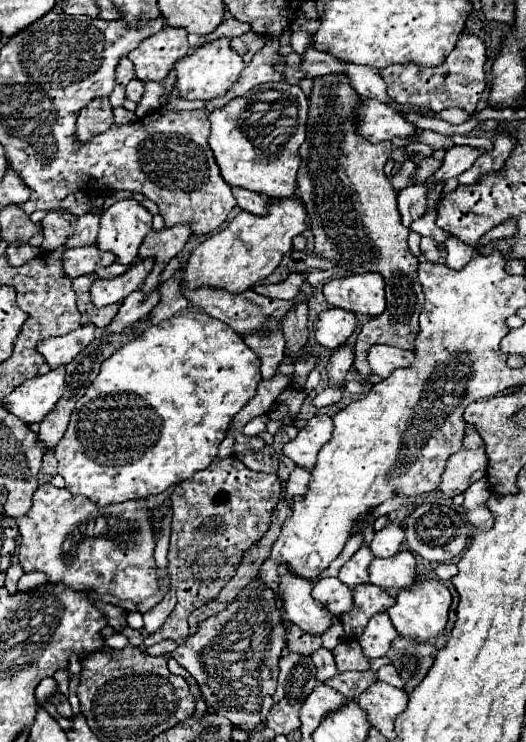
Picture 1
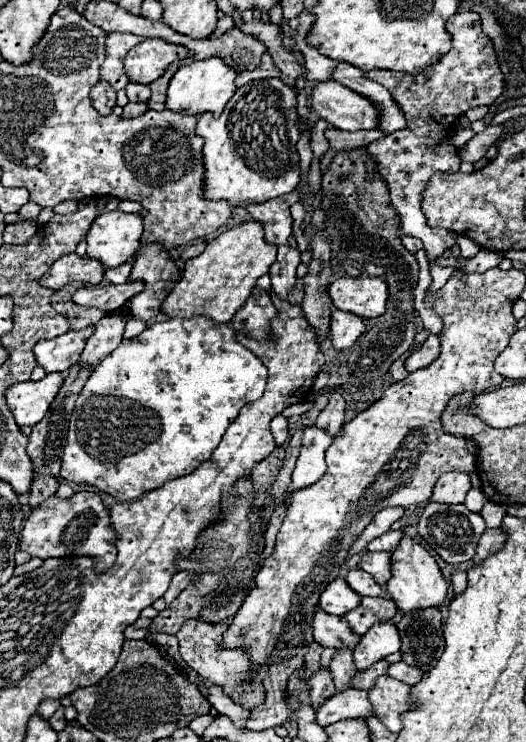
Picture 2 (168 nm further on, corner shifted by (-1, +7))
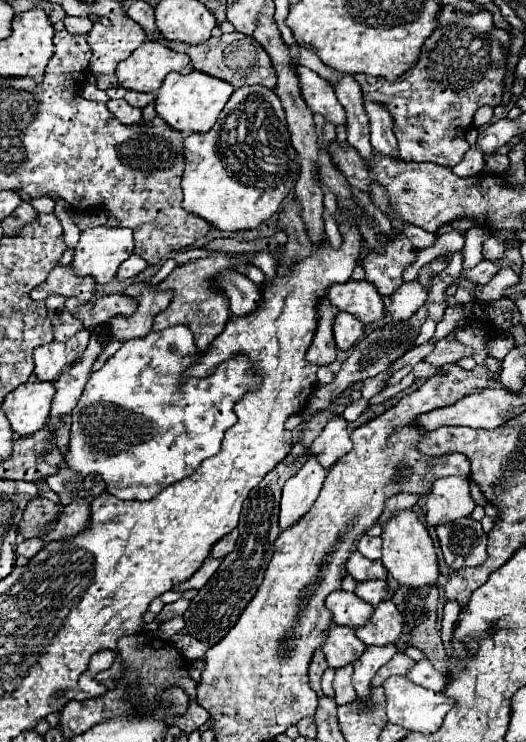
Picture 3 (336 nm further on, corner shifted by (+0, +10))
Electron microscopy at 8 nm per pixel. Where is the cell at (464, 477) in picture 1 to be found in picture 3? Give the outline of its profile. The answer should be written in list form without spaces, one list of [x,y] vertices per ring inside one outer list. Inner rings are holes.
[[[460,476],[438,478],[428,494],[426,522],[432,528],[440,524],[452,524],[458,518],[470,516],[474,506],[476,504],[470,498],[470,488],[466,478]]]

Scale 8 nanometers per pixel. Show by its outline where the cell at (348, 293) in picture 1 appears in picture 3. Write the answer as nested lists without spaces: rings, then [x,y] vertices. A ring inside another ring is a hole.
[[[348,280],[344,284],[332,284],[328,288],[328,300],[340,312],[354,314],[362,324],[378,322],[384,318],[384,302],[376,288],[366,280]]]

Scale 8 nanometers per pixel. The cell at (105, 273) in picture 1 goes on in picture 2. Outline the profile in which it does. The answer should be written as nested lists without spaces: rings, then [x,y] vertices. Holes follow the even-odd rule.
[[[123,263],[121,267],[107,269],[105,279],[111,281],[111,283],[125,283],[129,279],[129,273],[131,273],[131,263]]]

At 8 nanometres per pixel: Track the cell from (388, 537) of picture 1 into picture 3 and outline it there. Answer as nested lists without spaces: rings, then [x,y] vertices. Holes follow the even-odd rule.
[[[364,534],[358,542],[358,552],[362,556],[366,556],[368,560],[380,560],[380,546],[382,546],[380,538],[372,538],[372,536]]]

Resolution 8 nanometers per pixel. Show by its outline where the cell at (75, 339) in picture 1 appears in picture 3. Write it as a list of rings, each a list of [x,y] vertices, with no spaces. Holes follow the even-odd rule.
[[[80,330],[68,342],[50,342],[34,350],[34,374],[40,382],[56,382],[62,370],[74,364],[86,350],[90,332]]]

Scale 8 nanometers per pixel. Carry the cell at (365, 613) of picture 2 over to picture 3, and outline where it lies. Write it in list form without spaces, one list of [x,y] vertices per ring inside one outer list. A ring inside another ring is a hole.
[[[386,600],[374,608],[370,624],[356,628],[356,636],[368,646],[388,646],[398,644],[404,628],[404,618],[396,610],[396,606]]]

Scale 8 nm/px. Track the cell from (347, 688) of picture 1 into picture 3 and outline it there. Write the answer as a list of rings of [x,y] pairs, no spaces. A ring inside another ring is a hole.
[[[396,652],[396,654],[392,656],[392,660],[376,672],[376,676],[374,676],[374,684],[372,684],[372,686],[382,686],[382,682],[384,682],[386,678],[390,678],[392,674],[406,676],[414,664],[416,664],[416,662],[414,662],[414,660],[410,660],[406,654]]]

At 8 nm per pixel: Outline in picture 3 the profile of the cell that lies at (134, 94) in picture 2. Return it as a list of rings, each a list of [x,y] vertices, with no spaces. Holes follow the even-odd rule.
[[[126,92],[126,96],[124,96],[124,100],[130,104],[130,106],[134,106],[134,108],[144,108],[144,106],[148,106],[150,102],[154,102],[156,100],[156,96],[154,94],[142,94],[142,92]]]

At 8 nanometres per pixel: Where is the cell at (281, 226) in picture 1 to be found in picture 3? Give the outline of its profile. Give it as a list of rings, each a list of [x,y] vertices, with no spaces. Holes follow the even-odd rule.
[[[216,252],[212,258],[202,258],[202,260],[196,260],[196,262],[188,262],[188,264],[178,266],[166,280],[162,280],[162,282],[158,284],[158,290],[172,290],[174,296],[172,296],[172,302],[170,302],[170,306],[166,308],[166,312],[160,312],[160,314],[154,318],[152,330],[154,330],[154,332],[160,332],[160,330],[164,330],[164,328],[184,324],[184,326],[188,326],[188,328],[192,330],[198,352],[204,354],[204,352],[208,350],[208,346],[212,344],[212,340],[214,340],[214,338],[222,332],[222,328],[226,326],[226,320],[230,318],[228,300],[226,300],[226,296],[222,296],[218,290],[212,288],[212,276],[214,276],[216,272],[220,272],[220,270],[228,270],[232,264],[248,264],[252,256],[254,256],[254,254],[236,256],[236,254]]]

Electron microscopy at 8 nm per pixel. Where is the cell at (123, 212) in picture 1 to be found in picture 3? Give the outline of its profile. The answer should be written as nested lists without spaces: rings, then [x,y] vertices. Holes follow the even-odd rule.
[[[116,226],[88,228],[80,234],[80,242],[74,248],[74,258],[72,258],[70,266],[72,266],[74,274],[80,278],[90,276],[98,284],[108,284],[116,276],[120,264],[132,254],[132,250],[134,250],[134,238],[128,228],[116,228]]]

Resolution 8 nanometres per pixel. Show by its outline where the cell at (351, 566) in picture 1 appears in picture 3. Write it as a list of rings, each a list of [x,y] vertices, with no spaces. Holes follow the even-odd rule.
[[[366,580],[366,582],[360,582],[356,588],[356,596],[372,604],[374,608],[386,598],[386,594],[388,594],[388,588],[384,580]]]

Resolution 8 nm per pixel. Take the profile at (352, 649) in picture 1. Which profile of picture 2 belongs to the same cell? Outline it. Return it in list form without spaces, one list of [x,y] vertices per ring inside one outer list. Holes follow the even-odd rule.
[[[339,649],[329,665],[331,673],[333,673],[333,681],[335,681],[335,689],[343,691],[351,687],[351,675],[355,675],[357,667],[353,661],[353,649]]]

